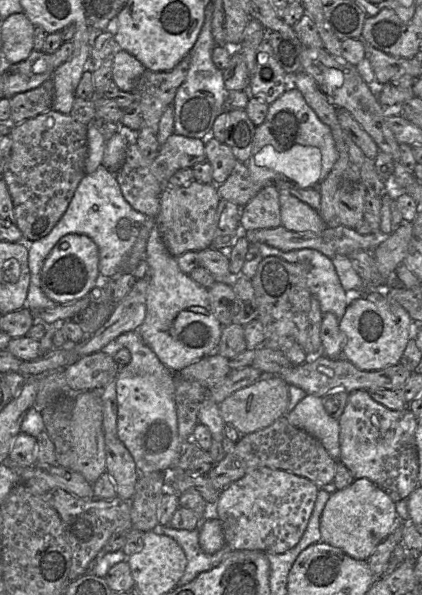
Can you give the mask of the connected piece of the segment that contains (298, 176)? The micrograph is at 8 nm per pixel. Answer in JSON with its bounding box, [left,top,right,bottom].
[245,88,338,189]

